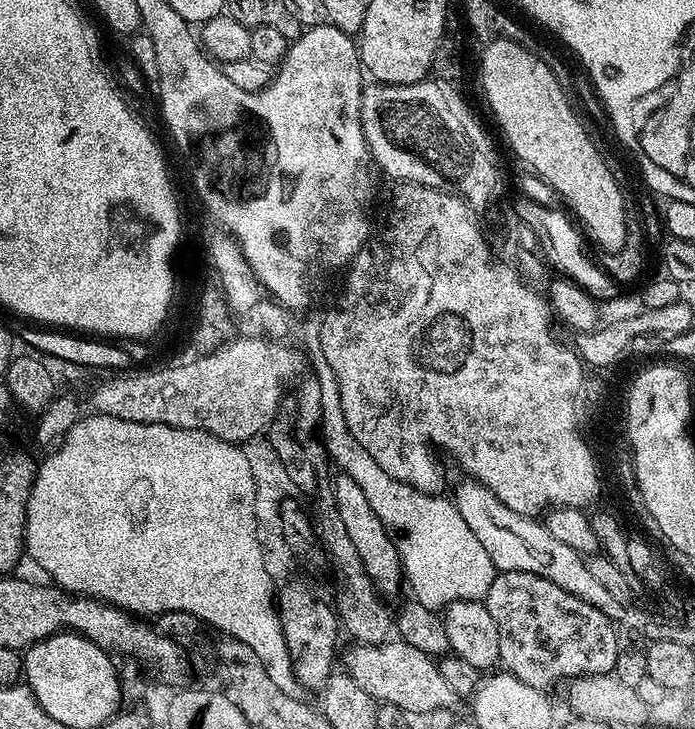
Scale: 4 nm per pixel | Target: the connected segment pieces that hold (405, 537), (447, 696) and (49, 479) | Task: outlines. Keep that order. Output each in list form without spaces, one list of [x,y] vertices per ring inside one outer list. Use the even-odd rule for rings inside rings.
[[[322,355],[315,359],[314,376],[322,388],[324,444],[338,466],[335,464],[335,467],[358,482],[375,514],[390,531],[400,555],[400,564],[404,567],[407,587],[412,587],[411,595],[422,606],[433,610],[447,609],[449,604],[459,600],[483,601],[497,568],[486,554],[485,547],[466,526],[455,503],[447,495],[423,492],[386,474],[368,447],[352,433],[350,426],[346,426],[338,378],[334,370],[330,370],[330,362],[326,362]]]
[[[392,638],[378,645],[353,643],[350,647],[342,652],[343,671],[378,702],[393,704],[402,711],[432,711],[439,708],[451,709],[458,700],[450,683],[439,673],[437,661],[404,640]]]
[[[91,414],[92,416],[85,415],[83,418],[77,420],[76,425],[68,431],[67,436],[59,441],[58,447],[54,450],[57,452],[52,453],[46,457],[36,469],[36,480],[32,484],[32,493],[30,494],[30,502],[28,503],[28,521],[24,527],[24,547],[27,555],[32,555],[32,560],[44,572],[49,572],[53,576],[51,579],[55,581],[59,587],[63,588],[66,592],[79,594],[81,596],[91,596],[93,600],[102,600],[106,604],[114,604],[117,608],[123,608],[129,614],[139,614],[141,617],[149,616],[155,618],[162,612],[166,611],[186,611],[194,615],[199,620],[201,625],[206,626],[209,624],[212,628],[217,628],[218,633],[223,634],[225,637],[232,637],[237,639],[238,642],[244,642],[247,646],[258,654],[262,660],[262,664],[266,666],[266,671],[270,674],[271,681],[278,686],[278,689],[284,694],[299,697],[302,689],[296,676],[292,672],[292,663],[290,662],[290,650],[286,646],[286,638],[282,634],[282,626],[280,625],[280,614],[278,611],[278,588],[268,588],[268,576],[264,576],[264,564],[260,564],[260,548],[256,548],[256,532],[252,532],[252,522],[258,518],[258,511],[256,511],[256,489],[258,488],[257,477],[248,480],[248,475],[254,472],[254,465],[248,461],[248,456],[243,452],[239,443],[231,440],[223,440],[218,436],[211,436],[208,432],[195,432],[194,430],[182,430],[174,426],[166,426],[165,424],[143,424],[142,422],[124,421],[122,418],[114,418],[113,416],[105,416],[103,414]]]

